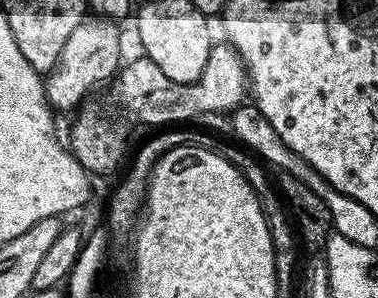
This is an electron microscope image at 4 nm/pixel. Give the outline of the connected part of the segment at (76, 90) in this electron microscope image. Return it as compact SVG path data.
M86 17L79 25L75 25L75 33L67 37L63 53L59 53L59 61L43 79L45 102L54 112L72 112L80 108L86 102L85 94L92 87L107 82L109 78L112 80L118 74L117 66L121 63L121 31L117 27L120 26L114 20L104 17Z

